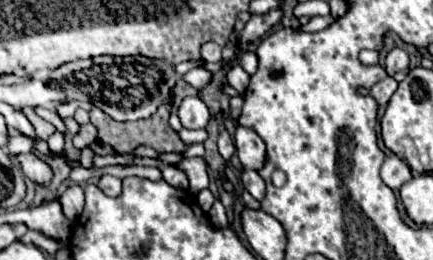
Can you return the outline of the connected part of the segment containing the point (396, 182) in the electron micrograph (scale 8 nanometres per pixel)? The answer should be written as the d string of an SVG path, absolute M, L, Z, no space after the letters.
M390 154L382 164L380 176L384 184L388 184L392 190L398 190L402 184L406 184L412 178L412 172L404 160L400 160L396 154Z

